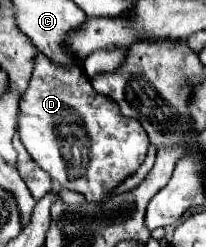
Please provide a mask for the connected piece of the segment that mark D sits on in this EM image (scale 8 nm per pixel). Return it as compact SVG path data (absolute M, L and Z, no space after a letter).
M44 55L36 57L30 85L20 99L20 139L30 157L50 175L52 181L70 191L82 193L86 201L102 201L124 179L134 175L144 163L150 145L142 125L136 119L122 117L108 97L92 91L92 83L80 67L60 67Z

